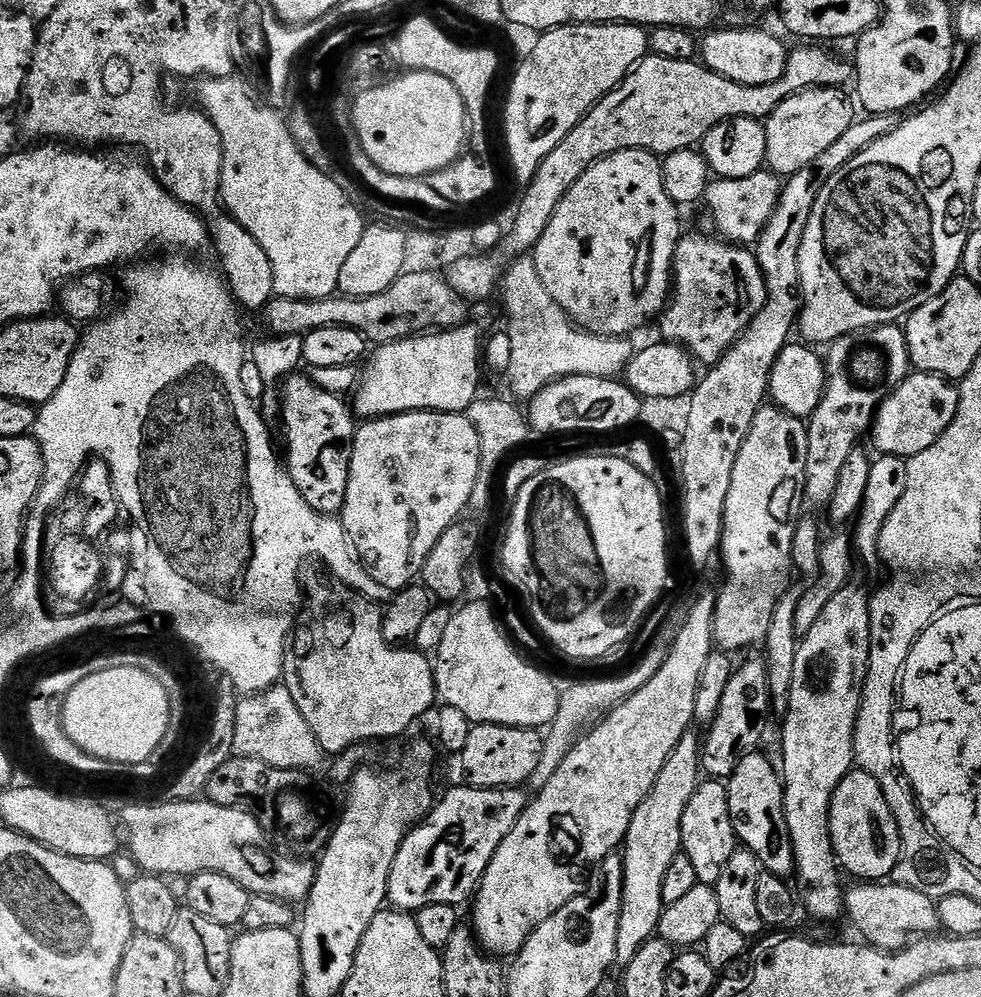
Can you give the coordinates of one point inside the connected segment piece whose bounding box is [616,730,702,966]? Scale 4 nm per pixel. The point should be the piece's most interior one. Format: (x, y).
(655, 837)

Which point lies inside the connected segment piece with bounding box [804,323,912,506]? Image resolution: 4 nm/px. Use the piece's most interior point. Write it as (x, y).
(864, 367)

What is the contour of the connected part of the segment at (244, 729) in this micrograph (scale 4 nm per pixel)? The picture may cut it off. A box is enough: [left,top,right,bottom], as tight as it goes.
[232,686,326,770]

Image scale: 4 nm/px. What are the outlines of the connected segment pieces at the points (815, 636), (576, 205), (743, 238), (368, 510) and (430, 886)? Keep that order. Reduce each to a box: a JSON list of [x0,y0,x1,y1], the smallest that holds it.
[[780,582,870,920],[534,148,682,337],[703,170,781,245],[342,412,479,593],[387,787,530,914]]

